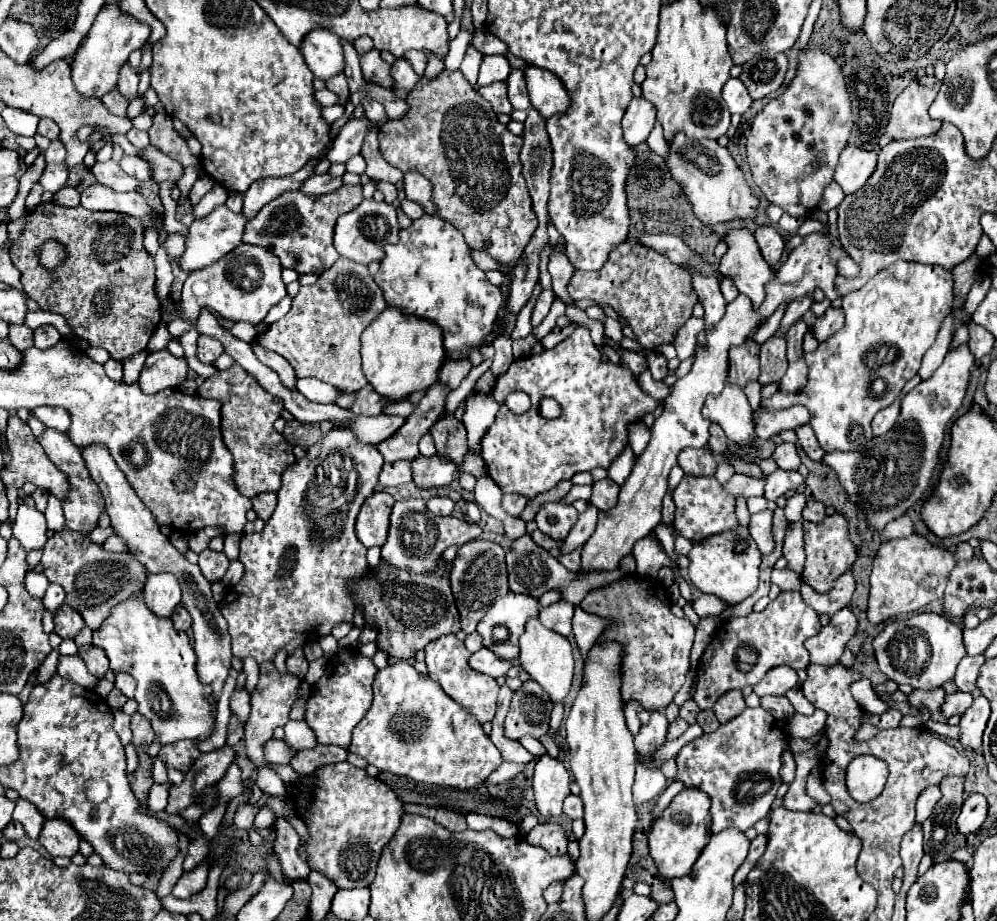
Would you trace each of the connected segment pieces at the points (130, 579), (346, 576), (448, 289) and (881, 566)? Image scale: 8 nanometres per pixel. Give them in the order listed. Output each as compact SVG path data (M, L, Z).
M73 530L57 532L47 540L41 564L43 574L49 578L49 582L57 582L65 588L65 604L77 610L91 630L97 630L111 608L127 600L135 590L143 586L147 578L147 570L143 568L143 564L133 560L127 552L109 554L101 546L91 544L87 540L87 534Z
M333 426L333 430L329 432L329 436L325 436L325 438L321 440L321 444L317 444L317 446L313 446L313 448L307 450L305 460L297 460L297 464L295 464L293 468L287 468L287 470L283 472L283 484L281 484L279 492L277 492L279 502L277 502L277 508L275 508L271 520L265 522L265 528L263 528L259 534L245 534L245 536L241 538L241 554L239 554L239 560L245 564L245 576L241 578L239 584L231 586L231 588L225 592L223 600L219 602L221 614L223 614L223 616L227 618L227 622L229 622L229 634L231 634L231 640L233 640L233 654L235 654L235 656L239 656L241 660L245 660L245 658L251 656L251 658L257 660L257 664L273 662L275 656L277 656L277 652L279 652L281 648L285 648L287 654L293 654L293 650L297 650L297 648L303 646L305 642L317 640L307 639L309 634L311 638L321 638L321 636L331 634L331 630L333 630L337 624L343 624L343 622L353 624L353 614L355 614L353 610L355 610L355 604L353 604L353 600L351 600L351 596L349 596L349 592L347 592L347 584L345 584L345 582L351 580L351 578L355 578L355 576L359 578L359 576L367 570L367 560L365 560L367 548L359 542L359 538L357 538L357 534L355 534L355 520L357 520L359 508L363 506L363 502L367 500L367 496L371 496L371 494L375 492L377 478L379 478L379 472L381 472L381 466L383 466L383 464L385 464L385 460L383 460L383 456L381 456L379 450L371 450L369 446L357 442L355 436L353 436L349 430Z
M425 214L419 220L413 220L413 224L407 230L401 230L399 244L387 244L383 250L385 258L381 260L381 270L375 274L375 282L383 290L387 306L399 306L407 314L415 314L439 324L445 336L445 352L453 360L467 358L467 346L483 344L483 338L493 330L493 324L497 320L499 310L505 304L505 298L501 288L493 286L485 278L485 272L477 268L477 264L471 258L471 248L453 224L447 224L439 216Z
M911 534L907 538L895 538L881 544L871 572L871 594L869 594L869 620L883 622L897 614L909 614L923 610L933 600L941 600L945 592L945 578L953 566L961 560L974 556L974 548L968 542L959 543L955 552L933 546L921 534Z

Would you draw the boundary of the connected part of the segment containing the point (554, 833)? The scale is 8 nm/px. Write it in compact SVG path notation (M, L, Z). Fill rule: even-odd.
M537 824L531 832L525 834L529 844L545 848L551 856L563 856L567 852L567 834L559 824Z

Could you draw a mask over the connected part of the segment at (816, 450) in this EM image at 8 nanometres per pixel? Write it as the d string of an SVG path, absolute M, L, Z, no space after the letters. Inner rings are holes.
M805 424L805 426L799 426L795 432L797 432L797 438L799 438L799 444L801 444L803 452L805 452L811 460L815 460L815 462L823 462L825 452L823 452L821 444L817 442L817 436L815 436L813 428L811 428L809 424Z

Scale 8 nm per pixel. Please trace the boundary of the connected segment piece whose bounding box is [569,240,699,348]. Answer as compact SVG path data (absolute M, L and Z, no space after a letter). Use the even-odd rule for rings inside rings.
M627 240L609 254L607 264L597 272L577 272L569 282L569 296L573 300L593 300L611 306L619 316L627 318L631 330L637 334L643 348L669 344L675 332L691 318L693 306L699 302L693 290L691 274L667 260L667 256Z

